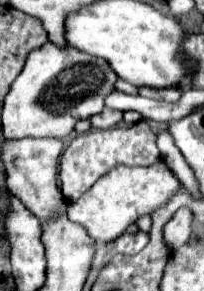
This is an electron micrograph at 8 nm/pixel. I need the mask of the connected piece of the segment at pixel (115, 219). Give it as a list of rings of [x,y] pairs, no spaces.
[[[161,159],[149,167],[115,165],[115,169],[99,177],[99,181],[79,201],[69,203],[67,215],[75,223],[83,225],[93,239],[97,239],[99,243],[109,243],[123,235],[127,227],[133,225],[141,215],[151,215],[155,209],[167,205],[177,189],[179,179]]]

